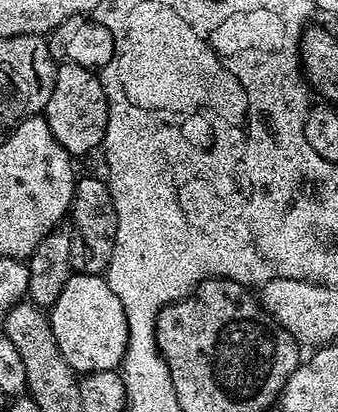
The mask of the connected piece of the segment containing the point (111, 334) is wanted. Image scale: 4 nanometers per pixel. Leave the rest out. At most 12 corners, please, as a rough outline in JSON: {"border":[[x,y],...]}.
{"border":[[72,273],[49,317],[80,375],[115,370],[127,317],[103,274]]}

